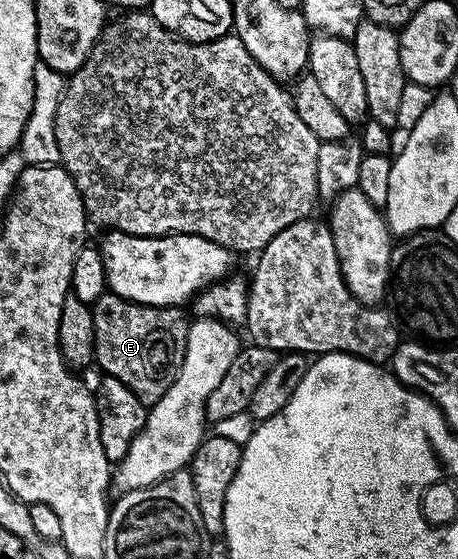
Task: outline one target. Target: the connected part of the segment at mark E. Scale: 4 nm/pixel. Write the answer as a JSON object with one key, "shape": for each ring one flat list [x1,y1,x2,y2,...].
{"shape":[[108,291,99,298,91,308,93,311,93,322,95,323,95,351,93,352,93,356,95,358,96,368,101,368,102,370,100,372,104,374,104,376,119,379,119,383,123,383,127,388,129,388,130,391,139,398,142,405,152,407,167,391,167,387,171,387,171,383,175,383,175,379,181,370,183,355,185,354,185,348,187,347,187,335,189,334,189,326,191,324,190,318,185,318,184,312,186,310,181,307,166,307,164,305,140,305,139,303,128,301,127,299,123,299,119,295,115,295]]}

